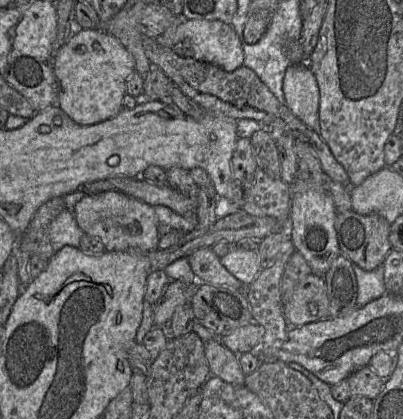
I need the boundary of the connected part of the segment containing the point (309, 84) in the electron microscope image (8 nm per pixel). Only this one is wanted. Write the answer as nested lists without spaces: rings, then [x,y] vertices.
[[[292,63],[283,78],[284,103],[313,130],[319,128],[320,94],[315,75],[305,63]]]

